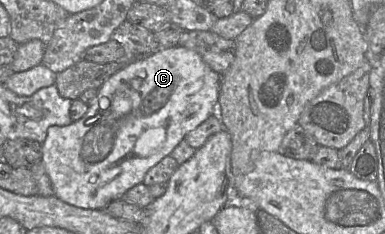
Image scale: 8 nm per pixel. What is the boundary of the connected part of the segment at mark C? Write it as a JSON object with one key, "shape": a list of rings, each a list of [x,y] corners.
{"shape":[[[182,46],[161,48],[145,58],[133,60],[125,68],[114,73],[105,81],[98,89],[97,96],[89,103],[88,111],[81,119],[67,126],[53,125],[48,128],[47,137],[42,143],[42,161],[50,178],[54,196],[70,205],[93,210],[102,210],[109,203],[122,199],[129,189],[143,183],[145,174],[150,168],[155,166],[164,157],[171,155],[171,152],[184,139],[187,133],[194,130],[209,116],[217,114],[220,84],[221,75],[213,71],[197,52]]]}

